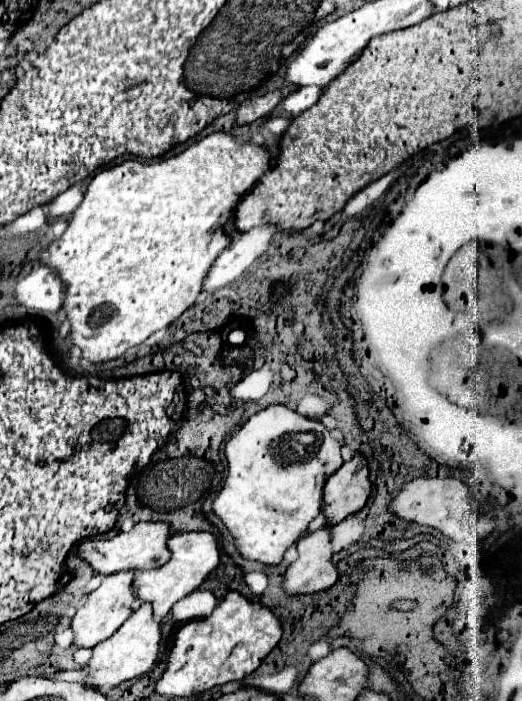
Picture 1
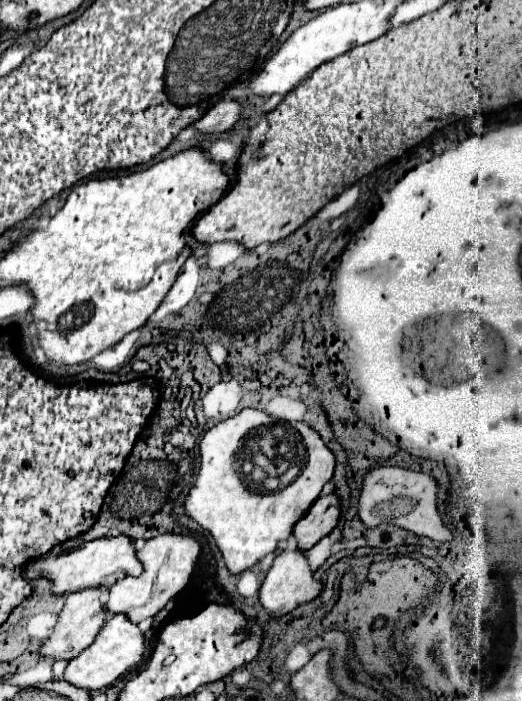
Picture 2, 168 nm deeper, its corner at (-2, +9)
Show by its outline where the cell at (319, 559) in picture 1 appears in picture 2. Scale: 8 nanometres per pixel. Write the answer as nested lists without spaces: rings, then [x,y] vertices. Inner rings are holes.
[[[292,548],[292,550],[284,550],[276,556],[272,568],[266,572],[264,584],[260,588],[260,604],[272,614],[272,616],[282,616],[288,614],[290,610],[294,610],[298,604],[302,602],[310,602],[314,600],[320,592],[322,592],[324,584],[320,580],[314,578],[314,572],[310,570],[308,564],[308,556],[306,552]]]

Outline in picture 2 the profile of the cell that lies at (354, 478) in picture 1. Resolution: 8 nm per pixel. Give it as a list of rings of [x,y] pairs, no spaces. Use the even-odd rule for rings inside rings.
[[[330,492],[326,496],[320,496],[308,514],[294,526],[294,536],[298,538],[298,548],[300,550],[310,550],[320,538],[330,534],[342,512],[342,502],[336,492]]]

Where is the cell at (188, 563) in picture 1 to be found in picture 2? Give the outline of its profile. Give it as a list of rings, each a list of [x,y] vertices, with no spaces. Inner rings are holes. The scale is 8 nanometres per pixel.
[[[162,534],[156,538],[150,538],[140,550],[138,558],[144,564],[144,572],[134,578],[128,576],[120,582],[116,582],[108,592],[108,602],[104,600],[104,606],[108,612],[124,612],[132,622],[142,622],[146,618],[154,618],[168,600],[172,600],[178,592],[182,592],[198,564],[198,558],[202,554],[202,544],[196,536],[190,534]]]

